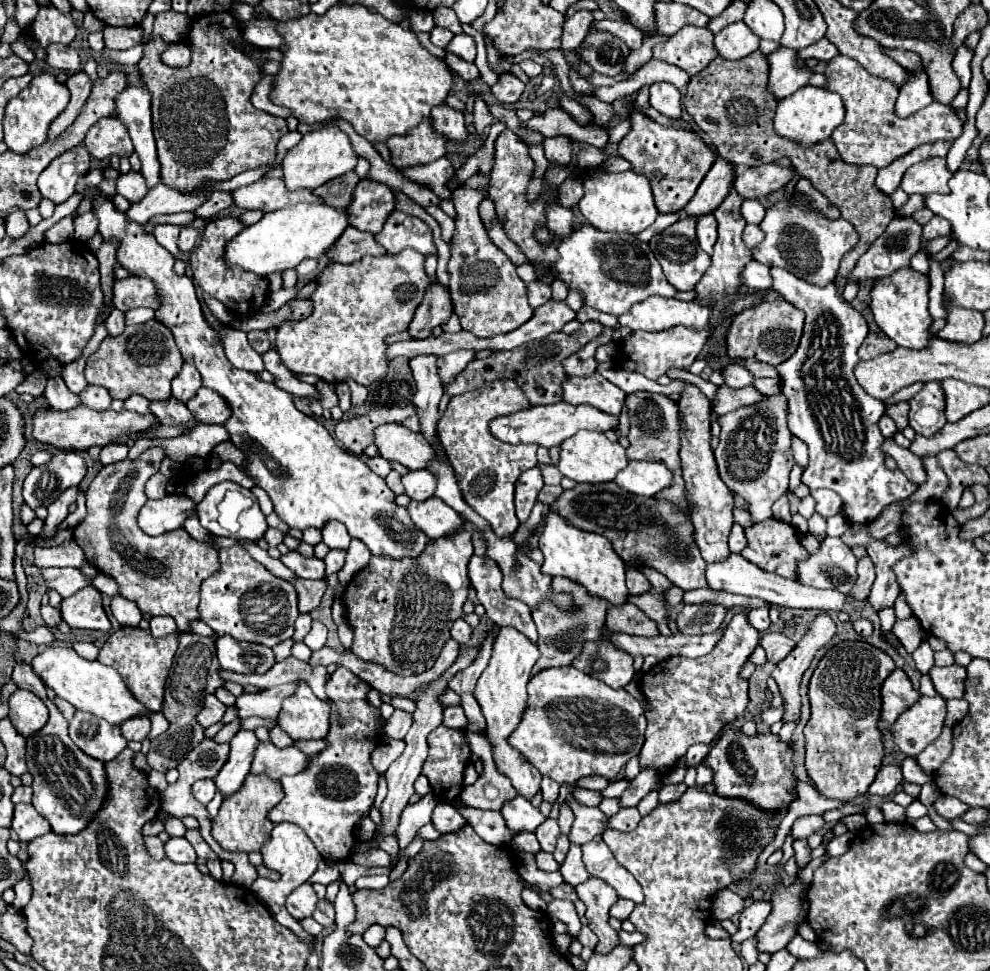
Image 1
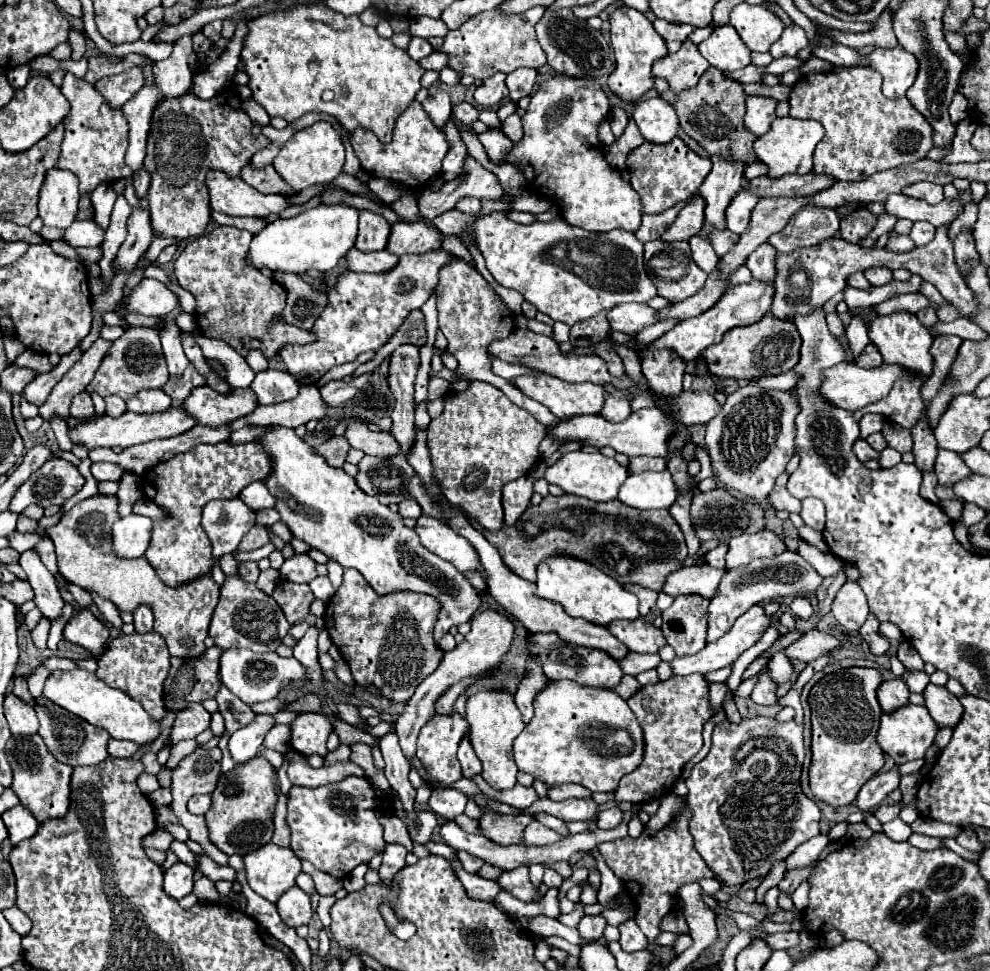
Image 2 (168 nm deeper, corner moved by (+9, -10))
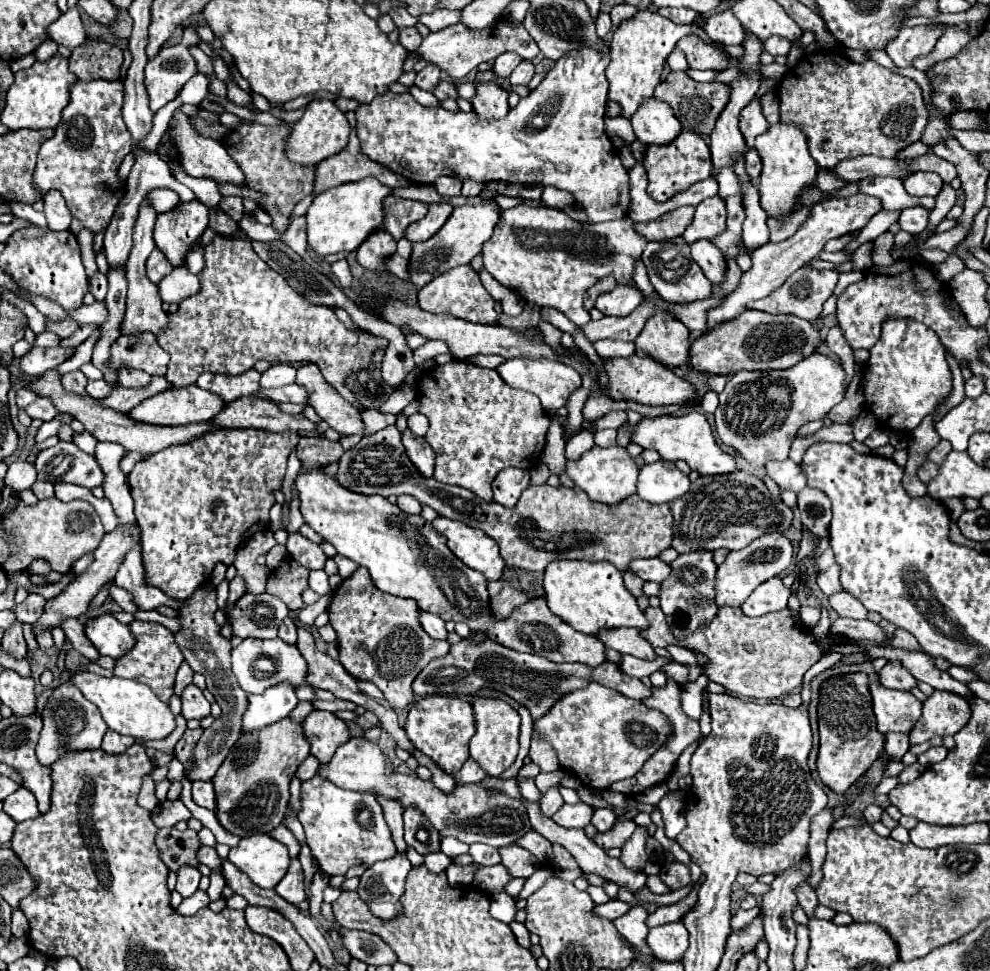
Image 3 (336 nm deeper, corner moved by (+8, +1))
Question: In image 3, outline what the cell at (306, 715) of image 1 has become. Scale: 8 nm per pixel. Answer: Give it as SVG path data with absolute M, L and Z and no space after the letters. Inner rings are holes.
M312 711L302 725L310 741L310 753L320 761L320 765L330 763L334 751L352 737L348 725L328 711Z

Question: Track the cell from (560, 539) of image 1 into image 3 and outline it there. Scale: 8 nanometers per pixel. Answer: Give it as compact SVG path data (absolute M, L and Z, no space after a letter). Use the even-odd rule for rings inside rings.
M554 561L546 567L544 591L550 611L566 619L580 633L598 635L602 629L618 627L648 629L648 621L638 609L634 595L624 587L622 573L610 563Z

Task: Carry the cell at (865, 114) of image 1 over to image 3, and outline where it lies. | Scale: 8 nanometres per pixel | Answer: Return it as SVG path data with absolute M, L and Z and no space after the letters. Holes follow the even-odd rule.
M812 51L796 61L794 67L786 71L776 87L776 97L780 99L780 121L798 125L808 141L810 155L820 167L836 167L844 159L854 159L862 155L896 157L896 153L922 137L928 123L928 111L922 103L920 87L902 75L894 75L876 61L852 63L842 53L832 51Z

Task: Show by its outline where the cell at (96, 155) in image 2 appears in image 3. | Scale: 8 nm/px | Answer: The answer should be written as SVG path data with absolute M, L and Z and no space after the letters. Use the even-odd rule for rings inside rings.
M76 81L70 87L70 103L62 111L62 121L54 129L54 135L42 143L38 153L38 163L34 169L34 187L46 195L48 191L56 189L66 199L66 205L72 213L72 217L80 219L84 229L92 231L94 235L104 231L120 203L120 199L126 195L126 181L118 179L118 167L122 159L132 149L132 137L122 121L122 81Z

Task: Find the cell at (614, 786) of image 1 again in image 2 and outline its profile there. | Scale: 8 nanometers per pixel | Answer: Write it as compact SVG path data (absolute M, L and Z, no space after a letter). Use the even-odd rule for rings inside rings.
M569 798L563 802L553 802L553 800L537 800L533 806L525 808L523 812L527 814L539 814L539 812L549 812L565 822L579 822L579 820L591 820L595 818L597 804L593 798Z

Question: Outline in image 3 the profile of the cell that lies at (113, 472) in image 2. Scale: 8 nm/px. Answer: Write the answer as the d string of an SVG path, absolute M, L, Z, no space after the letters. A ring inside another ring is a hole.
M86 430L81 433L74 433L73 441L84 452L94 456L95 447L98 441L91 433Z

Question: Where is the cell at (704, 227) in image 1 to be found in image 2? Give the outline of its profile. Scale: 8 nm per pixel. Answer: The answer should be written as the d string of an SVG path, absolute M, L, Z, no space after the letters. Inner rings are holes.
M701 234L693 236L693 238L689 240L689 246L691 246L691 256L693 256L695 264L697 264L701 270L705 270L705 272L709 274L709 272L713 272L713 270L717 268L719 256L715 254L713 246L709 244L709 240L707 240L705 236L701 236Z

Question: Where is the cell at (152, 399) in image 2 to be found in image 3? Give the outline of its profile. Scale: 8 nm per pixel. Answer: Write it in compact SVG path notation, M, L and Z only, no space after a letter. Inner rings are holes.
M118 369L118 381L122 387L144 387L150 383L150 375L144 373L144 371L138 371L138 369Z

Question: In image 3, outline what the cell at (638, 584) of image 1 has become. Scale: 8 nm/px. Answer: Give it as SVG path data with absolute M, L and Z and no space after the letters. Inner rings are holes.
M624 573L624 585L626 585L626 589L634 595L634 597L640 597L640 595L644 595L642 593L642 579L640 577L634 577L634 573Z

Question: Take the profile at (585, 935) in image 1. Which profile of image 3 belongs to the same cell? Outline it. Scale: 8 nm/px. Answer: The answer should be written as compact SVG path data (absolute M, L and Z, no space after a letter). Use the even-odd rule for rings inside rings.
M608 901L604 905L594 907L594 913L600 917L606 917L606 919L618 919L618 917L626 915L628 911L630 911L630 905L624 901Z

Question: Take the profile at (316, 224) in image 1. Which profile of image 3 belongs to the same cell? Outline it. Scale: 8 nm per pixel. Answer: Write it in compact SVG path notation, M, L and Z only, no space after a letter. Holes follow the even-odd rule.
M366 177L356 183L344 183L316 195L314 203L306 213L308 245L320 257L356 251L362 245L362 241L366 241L372 233L384 231L384 199L390 195L392 189L382 185L374 177Z

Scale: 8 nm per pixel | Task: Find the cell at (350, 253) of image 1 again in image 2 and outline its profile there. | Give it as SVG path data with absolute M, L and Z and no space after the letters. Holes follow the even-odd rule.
M351 248L345 254L347 268L353 272L387 272L387 268L393 268L397 264L397 258L385 250L379 252L361 252L357 248Z

